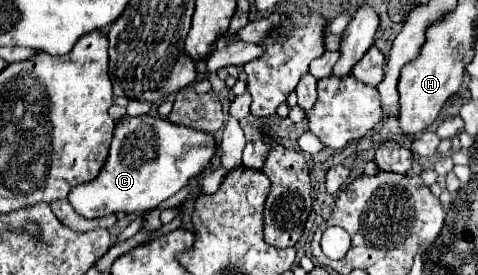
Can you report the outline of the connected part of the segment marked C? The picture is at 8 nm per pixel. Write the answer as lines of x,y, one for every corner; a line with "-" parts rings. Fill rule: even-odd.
140,115
122,117
116,123
110,155
100,175
70,191
68,201
76,213
86,219
112,213
148,213
170,199
192,177
204,173
216,155
216,139
210,133
170,123
168,119

